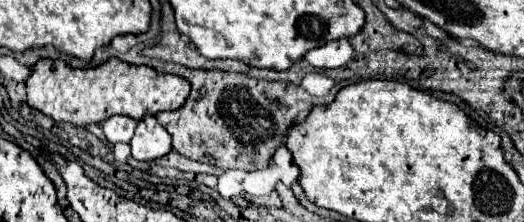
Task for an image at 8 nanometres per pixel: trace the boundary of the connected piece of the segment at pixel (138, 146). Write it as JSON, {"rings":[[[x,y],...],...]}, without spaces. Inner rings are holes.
{"rings":[[[139,122],[135,136],[131,140],[131,156],[135,160],[157,160],[161,156],[165,156],[171,150],[171,136],[165,128],[161,128],[159,124],[149,130],[145,126],[145,122]]]}

